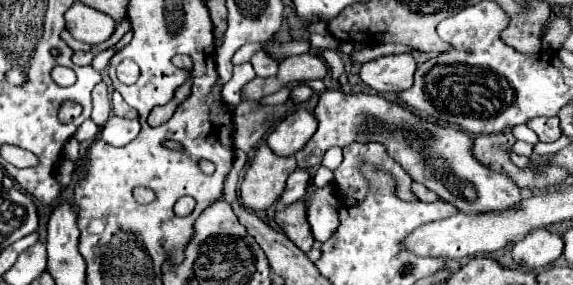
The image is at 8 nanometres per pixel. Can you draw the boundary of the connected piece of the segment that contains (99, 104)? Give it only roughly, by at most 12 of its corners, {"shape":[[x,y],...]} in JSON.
{"shape":[[101,82],[93,88],[91,120],[103,126],[111,114],[111,98]]}

